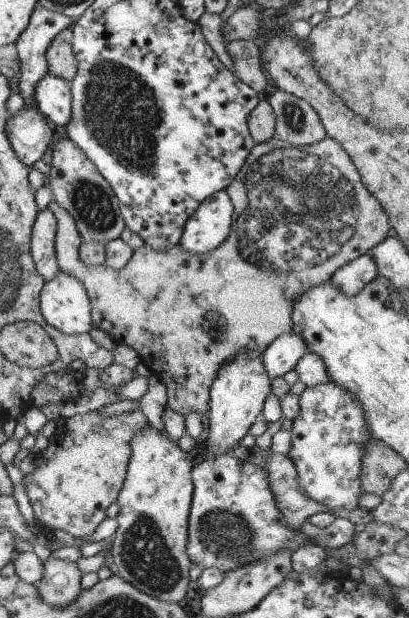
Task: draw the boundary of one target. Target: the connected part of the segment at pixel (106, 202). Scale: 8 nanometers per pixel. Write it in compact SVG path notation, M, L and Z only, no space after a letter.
M58 140L51 152L50 170L46 185L56 201L72 217L82 242L102 243L118 239L124 230L123 220L119 213L116 195L109 184L100 176L93 164L72 144L71 140Z

